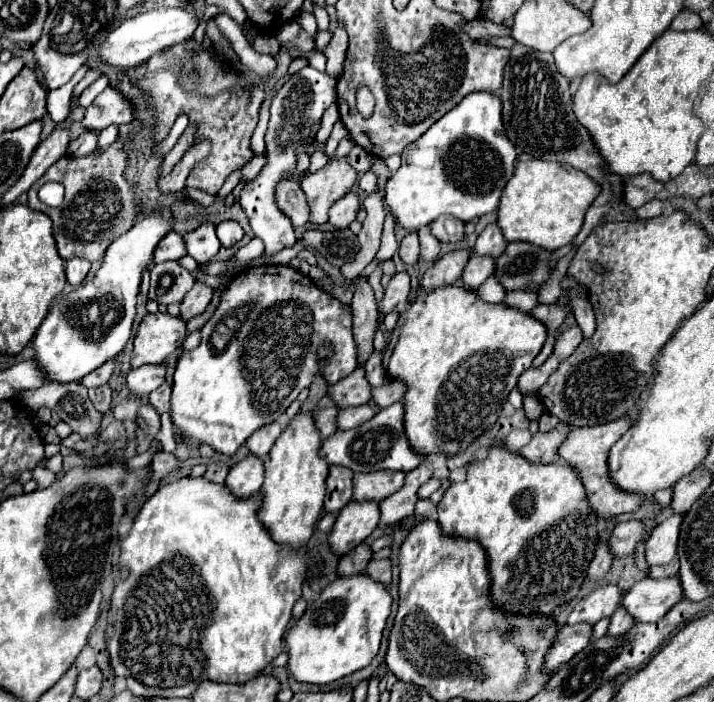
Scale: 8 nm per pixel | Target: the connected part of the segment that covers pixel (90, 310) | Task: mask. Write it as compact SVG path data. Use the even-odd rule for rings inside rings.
M160 207L144 213L142 219L124 235L120 235L108 249L102 267L90 283L80 285L76 291L62 297L42 321L36 337L36 363L58 383L80 381L84 375L94 371L98 365L116 357L130 333L136 317L136 301L140 291L142 273L154 267L154 249L172 231L176 219L170 207Z

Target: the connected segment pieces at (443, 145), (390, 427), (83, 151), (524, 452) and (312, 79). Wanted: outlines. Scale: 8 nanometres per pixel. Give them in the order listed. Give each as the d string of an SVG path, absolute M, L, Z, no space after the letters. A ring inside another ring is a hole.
M470 93L402 151L402 167L386 183L386 203L402 227L416 231L440 215L454 215L468 223L498 209L516 163L516 149L504 135L500 109L498 95ZM450 149L454 175L450 175L452 169L448 165Z
M394 403L386 409L380 409L370 421L362 423L360 427L354 427L348 431L336 431L332 437L322 441L320 455L326 459L328 465L344 465L352 469L354 473L370 473L370 471L380 471L380 469L408 473L426 459L426 455L414 453L414 449L410 449L406 429L404 429L404 405L402 403Z
M86 129L78 139L74 139L74 141L70 143L68 153L70 153L70 155L76 155L76 157L88 155L88 153L92 153L92 151L94 151L96 143L98 143L98 133L94 133L94 131Z
M558 423L548 433L536 433L532 435L532 441L520 449L520 455L532 463L554 463L558 461L558 445L566 441L568 431L570 431L570 425Z
M302 67L300 71L290 75L270 103L270 121L264 135L266 165L262 167L256 179L246 183L246 187L240 193L242 211L246 213L254 235L264 241L266 255L278 253L280 249L292 247L296 243L292 221L276 205L276 185L284 179L284 175L296 171L298 153L312 139L312 129L320 121L322 113L334 103L336 103L336 79L332 79L328 73L312 71L312 67Z

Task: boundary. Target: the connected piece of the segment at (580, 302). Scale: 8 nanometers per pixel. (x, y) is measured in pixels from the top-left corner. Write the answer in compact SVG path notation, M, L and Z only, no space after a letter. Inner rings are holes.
M570 295L570 301L574 305L574 317L576 317L578 327L582 329L584 339L590 339L594 329L596 329L596 319L594 319L594 311L592 311L590 301L588 299L578 299L574 295Z

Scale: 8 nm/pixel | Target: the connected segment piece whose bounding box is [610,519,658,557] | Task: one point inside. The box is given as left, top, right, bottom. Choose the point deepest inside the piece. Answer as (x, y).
(626, 536)

